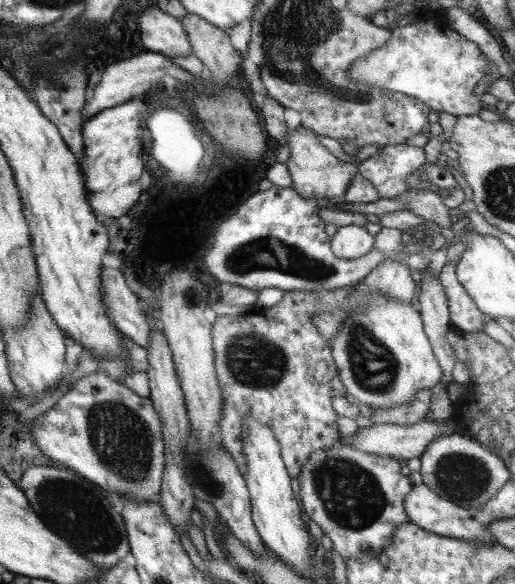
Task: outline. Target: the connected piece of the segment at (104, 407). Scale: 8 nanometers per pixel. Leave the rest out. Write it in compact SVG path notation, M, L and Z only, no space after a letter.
M105 373L86 374L72 382L71 388L57 403L31 421L32 438L45 457L60 467L75 471L89 483L101 486L105 492L130 496L133 501L155 502L160 492L165 456L161 441L161 422L149 398L140 398L122 384L110 380Z

